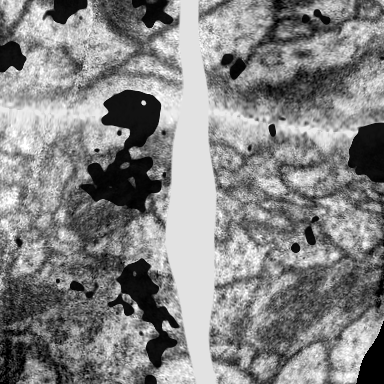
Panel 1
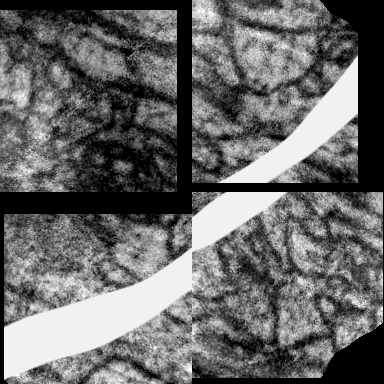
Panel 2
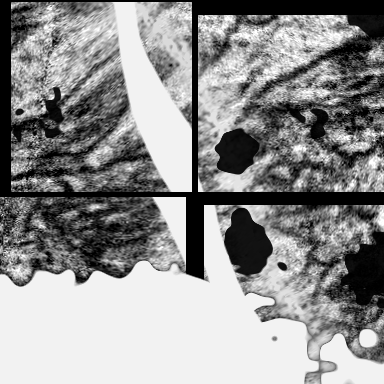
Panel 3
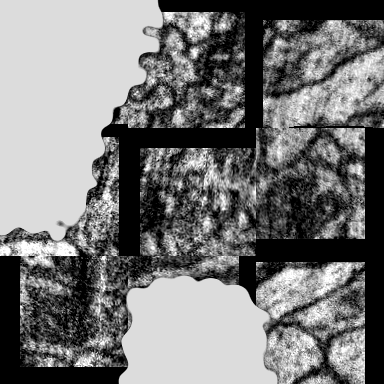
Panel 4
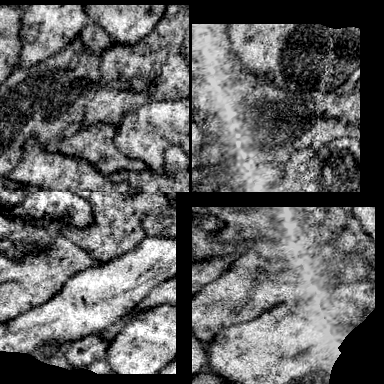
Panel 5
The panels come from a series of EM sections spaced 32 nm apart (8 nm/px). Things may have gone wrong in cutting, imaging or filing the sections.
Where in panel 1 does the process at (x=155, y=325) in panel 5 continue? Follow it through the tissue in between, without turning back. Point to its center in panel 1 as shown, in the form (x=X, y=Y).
(x=218, y=41)

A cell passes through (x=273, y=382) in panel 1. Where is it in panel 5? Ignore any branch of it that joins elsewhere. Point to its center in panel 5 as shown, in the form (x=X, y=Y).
(x=55, y=19)

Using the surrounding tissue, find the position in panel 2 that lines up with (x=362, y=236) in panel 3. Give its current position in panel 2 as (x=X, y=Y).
(x=266, y=318)

